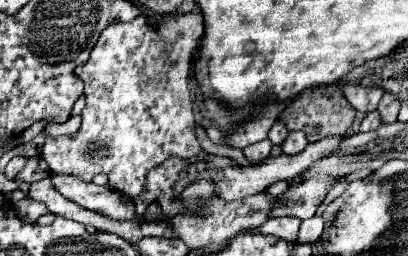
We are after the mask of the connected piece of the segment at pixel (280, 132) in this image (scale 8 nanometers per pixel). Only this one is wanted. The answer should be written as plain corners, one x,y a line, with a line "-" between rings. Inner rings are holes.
274,122
274,126
272,126
272,130
270,130
270,142
272,144
282,144
284,140
286,140
286,136
290,134
290,130
282,124
282,122

